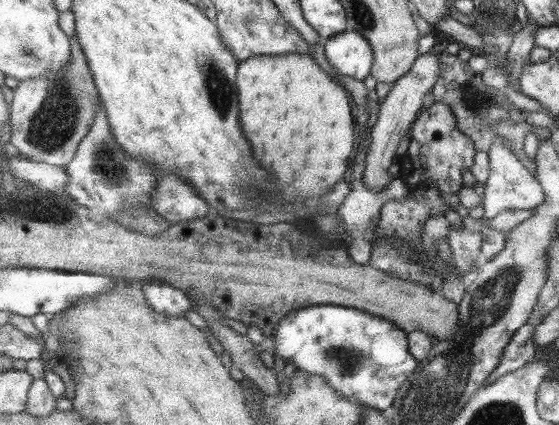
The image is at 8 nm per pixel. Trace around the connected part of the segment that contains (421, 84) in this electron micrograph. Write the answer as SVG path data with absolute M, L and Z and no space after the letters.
M432 50L425 55L420 55L418 62L413 67L413 70L405 77L400 79L388 94L386 101L382 104L380 112L380 120L374 127L372 132L373 142L370 146L367 158L366 168L364 171L364 181L366 185L378 193L382 193L390 187L390 183L394 181L391 176L390 168L394 164L394 158L399 158L398 148L402 144L402 140L406 138L406 134L413 128L419 114L422 113L426 104L426 96L433 92L438 80L441 79L443 72L442 59L438 52Z

